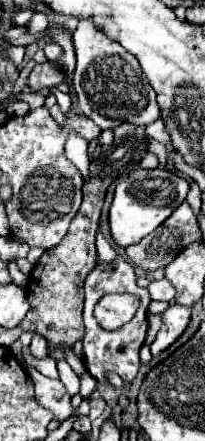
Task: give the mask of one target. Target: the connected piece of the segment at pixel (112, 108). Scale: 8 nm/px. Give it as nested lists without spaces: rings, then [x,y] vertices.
[[[86,17],[78,23],[78,29],[74,31],[74,47],[76,71],[72,75],[72,85],[78,97],[78,109],[88,115],[100,129],[114,129],[124,121],[150,125],[158,119],[160,107],[156,103],[156,93],[150,87],[140,63],[132,53],[120,47],[120,43],[96,27],[92,17]]]

